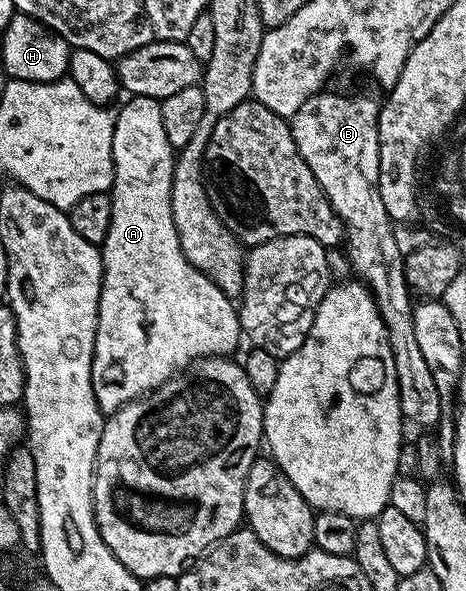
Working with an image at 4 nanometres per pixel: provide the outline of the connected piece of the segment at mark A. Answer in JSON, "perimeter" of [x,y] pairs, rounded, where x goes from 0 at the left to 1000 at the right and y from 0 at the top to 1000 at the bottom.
{"perimeter":[[[279,162],[277,173],[258,186],[249,186],[242,200],[242,318],[238,321],[238,391],[230,391],[225,413],[215,416],[221,445],[221,472],[212,499],[212,533],[204,560],[204,591],[195,607],[195,655],[204,662],[204,675],[212,682],[219,701],[232,702],[255,695],[273,682],[296,679],[318,665],[330,665],[354,645],[363,645],[382,628],[425,613],[433,604],[491,604],[521,577],[517,540],[502,511],[444,465],[436,465],[393,431],[384,418],[384,398],[376,391],[376,371],[367,364],[367,303],[376,254],[358,242],[358,222],[350,222],[350,188],[345,173],[330,164]]]}

